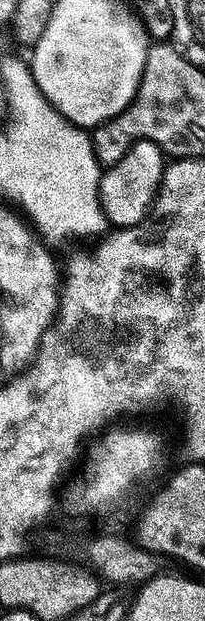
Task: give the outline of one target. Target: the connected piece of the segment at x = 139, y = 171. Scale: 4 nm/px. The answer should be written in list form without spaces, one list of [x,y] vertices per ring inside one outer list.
[[[140,141],[129,148],[129,153],[119,159],[119,163],[108,166],[101,174],[99,199],[114,230],[133,229],[145,224],[167,168],[165,152],[155,143]]]

